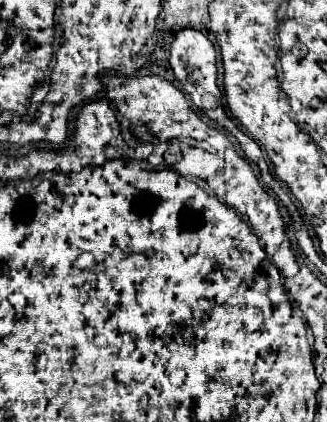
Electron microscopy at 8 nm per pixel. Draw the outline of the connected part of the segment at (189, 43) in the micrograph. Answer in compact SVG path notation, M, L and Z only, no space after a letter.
M181 29L173 43L171 43L171 55L169 55L169 65L175 73L175 79L181 83L183 91L189 93L193 105L207 115L211 121L215 121L217 125L221 125L223 129L231 131L239 131L237 125L227 119L223 105L221 105L221 95L219 95L219 87L217 87L217 65L215 65L215 47L213 43L199 31L195 29Z

